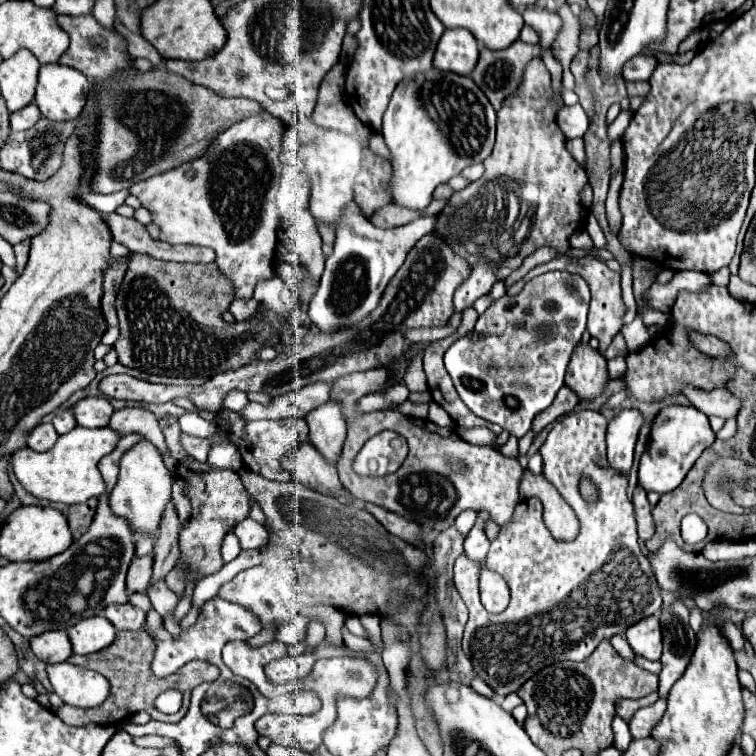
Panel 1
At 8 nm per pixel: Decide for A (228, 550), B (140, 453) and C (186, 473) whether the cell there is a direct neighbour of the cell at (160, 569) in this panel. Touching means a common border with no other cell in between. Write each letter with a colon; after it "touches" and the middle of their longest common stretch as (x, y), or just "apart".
A: apart
B: touches (161, 520)
C: touches (178, 544)

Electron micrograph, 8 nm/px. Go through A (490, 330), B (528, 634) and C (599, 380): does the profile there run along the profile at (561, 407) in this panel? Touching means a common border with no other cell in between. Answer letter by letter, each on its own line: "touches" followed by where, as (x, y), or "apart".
A: touches (546, 407)
B: touches (564, 416)
C: touches (572, 391)

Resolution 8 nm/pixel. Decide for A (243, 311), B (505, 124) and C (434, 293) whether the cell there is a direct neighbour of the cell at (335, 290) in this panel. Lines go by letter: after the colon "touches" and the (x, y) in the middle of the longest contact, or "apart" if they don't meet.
A: apart
B: touches (434, 224)
C: touches (384, 289)

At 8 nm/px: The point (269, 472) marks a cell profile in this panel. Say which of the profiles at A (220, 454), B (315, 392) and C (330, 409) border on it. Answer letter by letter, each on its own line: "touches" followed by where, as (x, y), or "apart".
A: touches (241, 455)
B: touches (274, 419)
C: touches (307, 427)

